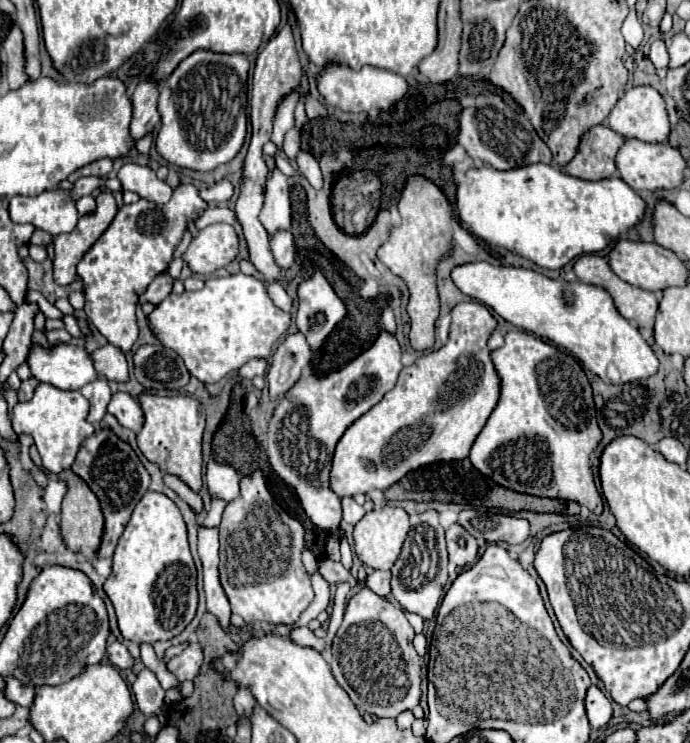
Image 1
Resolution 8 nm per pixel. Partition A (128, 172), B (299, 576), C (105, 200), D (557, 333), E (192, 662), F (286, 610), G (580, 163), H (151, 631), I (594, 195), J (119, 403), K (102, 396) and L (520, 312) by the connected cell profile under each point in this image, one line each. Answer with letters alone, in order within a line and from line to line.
A
B F
C
D L
E
G
H
I
J
K

